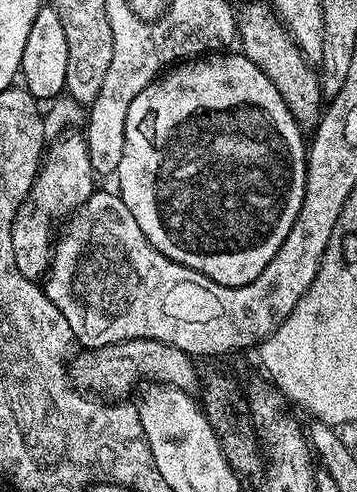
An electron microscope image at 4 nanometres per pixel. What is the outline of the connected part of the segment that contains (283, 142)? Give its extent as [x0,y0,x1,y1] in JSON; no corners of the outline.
[117,51,308,285]

